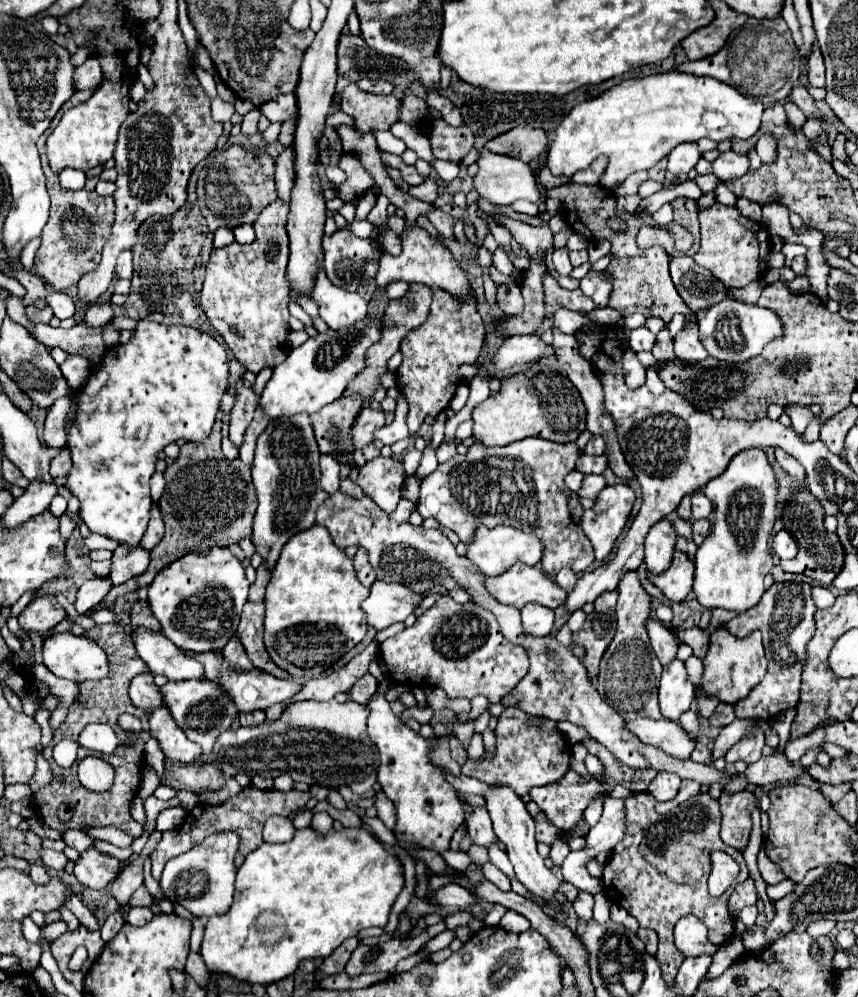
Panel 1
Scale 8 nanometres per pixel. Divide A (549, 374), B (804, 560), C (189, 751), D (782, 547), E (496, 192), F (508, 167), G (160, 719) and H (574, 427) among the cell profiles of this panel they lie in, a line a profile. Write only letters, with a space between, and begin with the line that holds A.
A H
B
C G
D
E F

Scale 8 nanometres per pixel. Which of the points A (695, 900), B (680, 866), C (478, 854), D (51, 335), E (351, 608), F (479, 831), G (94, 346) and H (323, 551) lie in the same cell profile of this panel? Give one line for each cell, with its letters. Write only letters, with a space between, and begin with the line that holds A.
A B
C
D G
E H
F

